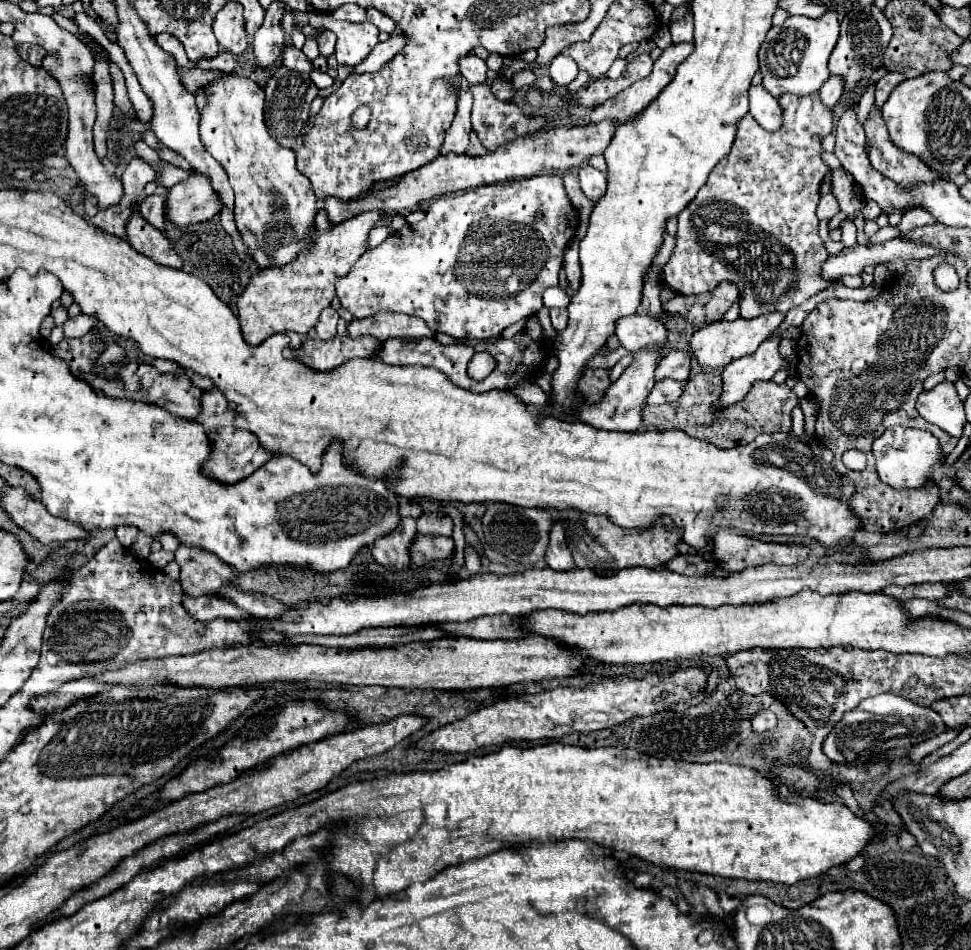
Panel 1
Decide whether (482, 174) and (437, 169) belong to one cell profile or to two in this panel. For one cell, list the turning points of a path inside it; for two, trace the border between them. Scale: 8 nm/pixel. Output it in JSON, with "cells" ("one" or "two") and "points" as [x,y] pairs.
{"cells":"one","points":[[456,165]]}

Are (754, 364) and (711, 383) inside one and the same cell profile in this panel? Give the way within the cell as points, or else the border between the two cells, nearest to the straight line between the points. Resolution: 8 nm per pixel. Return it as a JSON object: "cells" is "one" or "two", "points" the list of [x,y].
{"cells":"two","points":[[720,408],[719,397],[722,395],[723,392],[723,382],[721,373]]}

